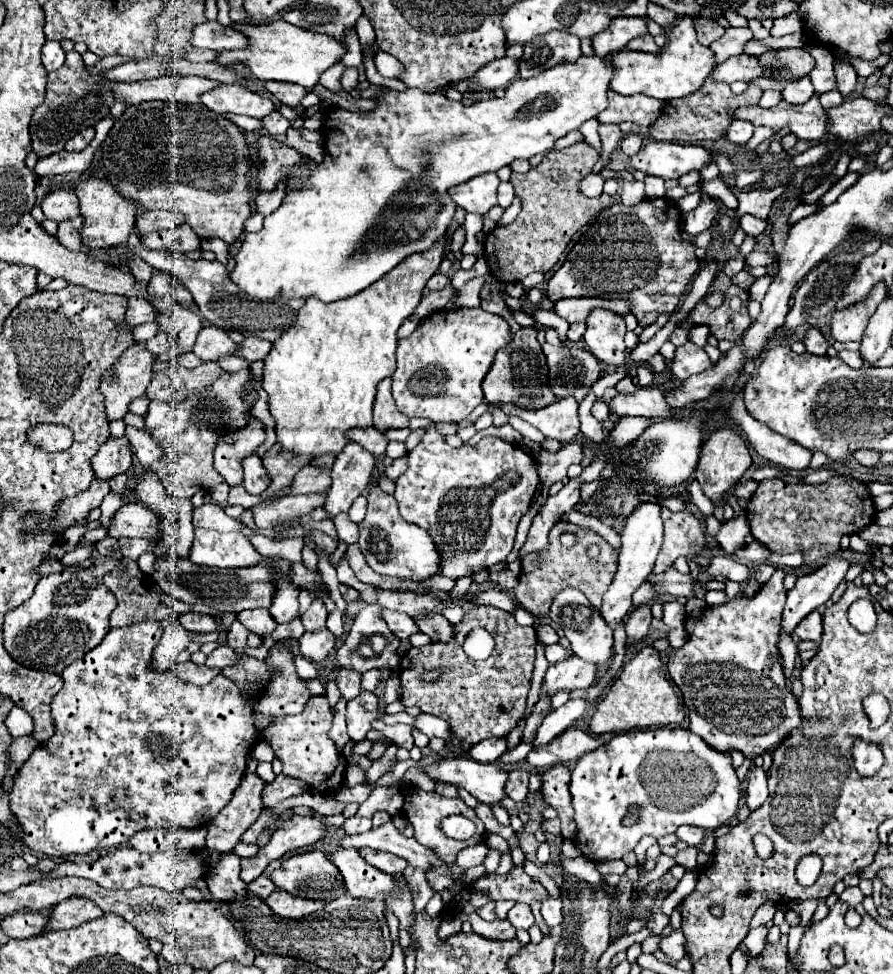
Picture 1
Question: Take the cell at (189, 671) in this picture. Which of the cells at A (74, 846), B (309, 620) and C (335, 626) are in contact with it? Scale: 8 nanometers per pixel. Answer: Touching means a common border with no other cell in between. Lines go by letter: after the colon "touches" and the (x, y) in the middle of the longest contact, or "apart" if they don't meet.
A: touches (191, 684)
B: apart
C: apart

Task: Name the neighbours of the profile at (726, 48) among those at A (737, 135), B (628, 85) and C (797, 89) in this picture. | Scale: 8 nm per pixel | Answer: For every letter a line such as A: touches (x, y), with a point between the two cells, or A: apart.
A: apart
B: touches (713, 55)
C: apart

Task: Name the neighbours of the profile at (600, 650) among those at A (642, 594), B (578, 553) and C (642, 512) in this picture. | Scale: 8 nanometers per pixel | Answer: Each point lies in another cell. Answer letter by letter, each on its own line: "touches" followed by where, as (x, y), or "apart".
A: apart
B: touches (577, 589)
C: touches (604, 619)

